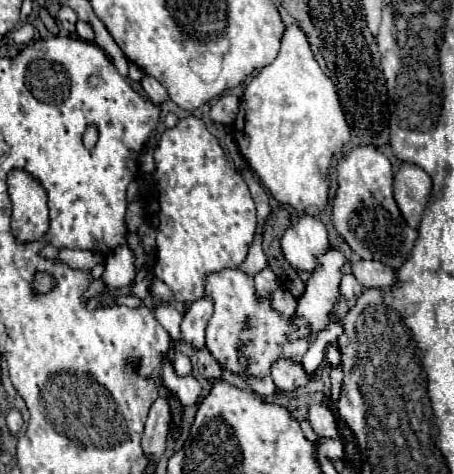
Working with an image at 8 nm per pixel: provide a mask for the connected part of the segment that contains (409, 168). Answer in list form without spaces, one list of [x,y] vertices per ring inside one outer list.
[[[403,163],[401,169],[395,175],[393,183],[393,195],[397,201],[397,207],[401,209],[401,215],[405,217],[407,225],[419,227],[421,213],[427,205],[431,193],[431,179],[429,175],[409,163]]]

